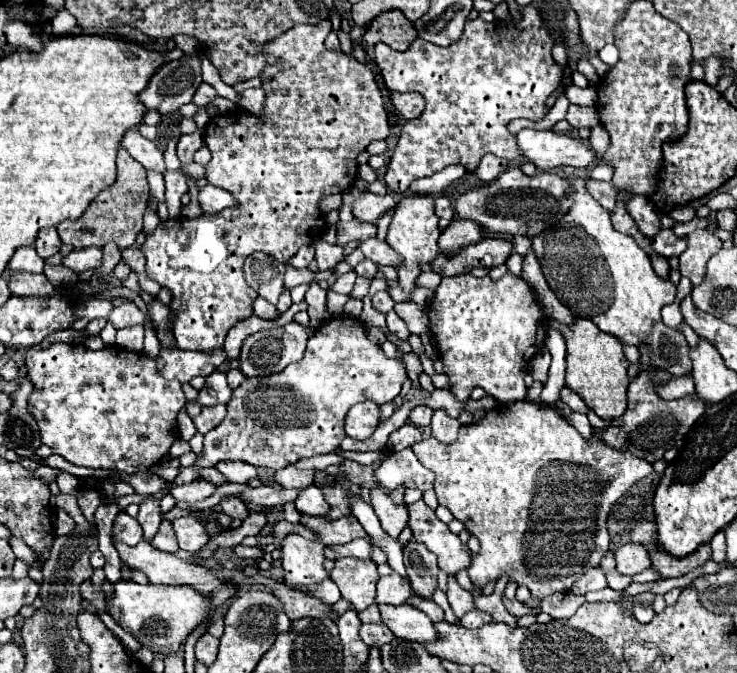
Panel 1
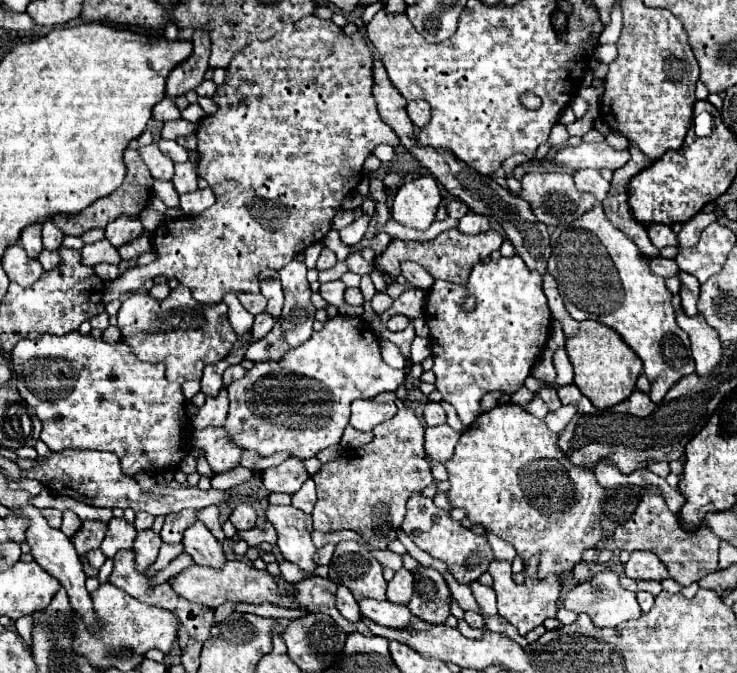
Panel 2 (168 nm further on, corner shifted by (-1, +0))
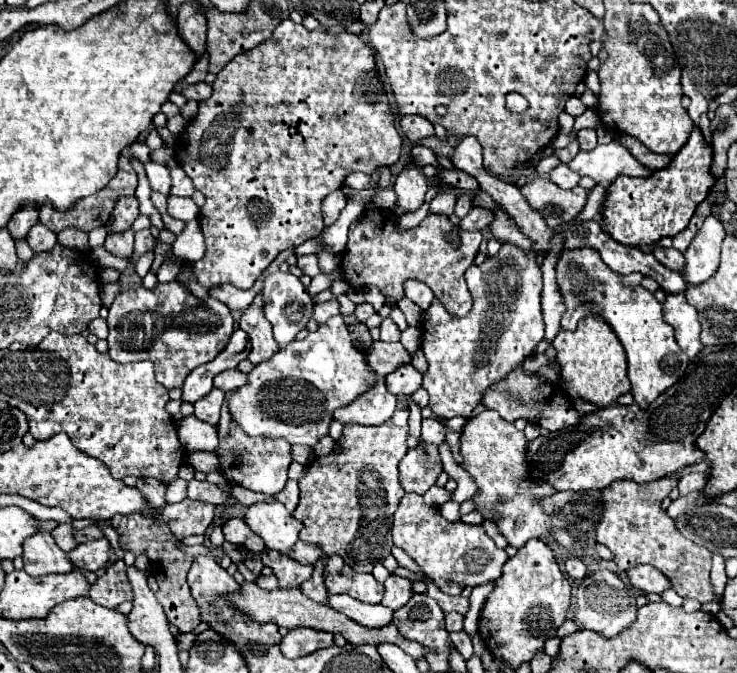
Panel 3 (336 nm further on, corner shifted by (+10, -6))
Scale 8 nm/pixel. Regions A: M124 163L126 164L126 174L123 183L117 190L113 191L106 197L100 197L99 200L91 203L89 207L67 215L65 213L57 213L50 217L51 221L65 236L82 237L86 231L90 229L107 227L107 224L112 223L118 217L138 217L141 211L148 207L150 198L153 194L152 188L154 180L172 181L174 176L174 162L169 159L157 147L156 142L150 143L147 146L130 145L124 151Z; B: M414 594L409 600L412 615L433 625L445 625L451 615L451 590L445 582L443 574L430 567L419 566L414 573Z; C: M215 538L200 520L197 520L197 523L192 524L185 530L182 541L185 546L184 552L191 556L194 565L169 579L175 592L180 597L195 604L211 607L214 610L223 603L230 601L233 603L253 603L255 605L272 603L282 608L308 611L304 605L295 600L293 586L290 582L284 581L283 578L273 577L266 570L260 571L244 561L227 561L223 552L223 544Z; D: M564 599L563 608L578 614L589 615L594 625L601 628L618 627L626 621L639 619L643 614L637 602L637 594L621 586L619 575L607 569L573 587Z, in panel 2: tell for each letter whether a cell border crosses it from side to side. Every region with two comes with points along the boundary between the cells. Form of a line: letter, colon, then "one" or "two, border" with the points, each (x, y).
A: two, border (135, 145), (138, 154), (154, 179)
B: one
C: two, border (228, 561), (219, 569), (194, 564)
D: one

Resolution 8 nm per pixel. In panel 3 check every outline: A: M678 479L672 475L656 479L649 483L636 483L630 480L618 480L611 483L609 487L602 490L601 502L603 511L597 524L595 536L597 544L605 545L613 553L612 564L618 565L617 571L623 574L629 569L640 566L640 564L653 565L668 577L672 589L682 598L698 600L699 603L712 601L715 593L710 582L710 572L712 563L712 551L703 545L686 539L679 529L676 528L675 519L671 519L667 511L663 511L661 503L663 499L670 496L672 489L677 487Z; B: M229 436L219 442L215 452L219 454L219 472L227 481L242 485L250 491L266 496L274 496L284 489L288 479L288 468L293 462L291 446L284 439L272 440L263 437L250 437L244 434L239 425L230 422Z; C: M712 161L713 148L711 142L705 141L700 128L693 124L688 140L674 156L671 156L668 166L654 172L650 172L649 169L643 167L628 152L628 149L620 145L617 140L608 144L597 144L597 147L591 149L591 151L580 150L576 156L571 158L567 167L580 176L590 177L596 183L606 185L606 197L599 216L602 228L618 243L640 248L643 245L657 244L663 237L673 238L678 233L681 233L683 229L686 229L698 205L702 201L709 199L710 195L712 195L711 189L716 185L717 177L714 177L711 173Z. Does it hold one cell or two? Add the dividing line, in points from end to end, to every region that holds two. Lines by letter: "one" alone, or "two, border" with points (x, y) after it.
A: one
B: one
C: two, border (651, 174), (647, 176), (619, 175), (606, 185)

